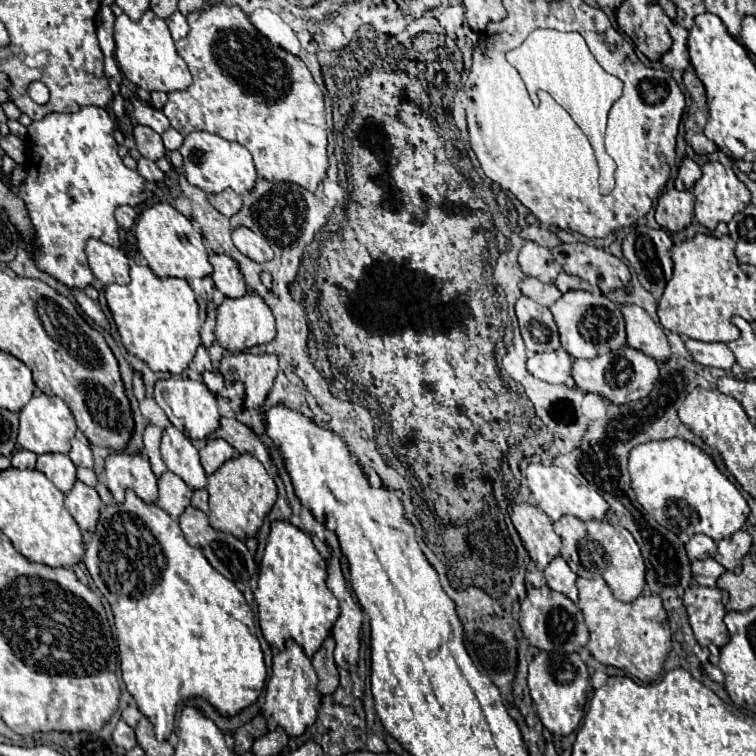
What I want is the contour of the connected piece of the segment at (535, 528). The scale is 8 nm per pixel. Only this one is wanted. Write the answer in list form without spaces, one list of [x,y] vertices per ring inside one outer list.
[[[528,502],[514,504],[510,518],[520,534],[524,548],[536,562],[536,568],[540,568],[542,572],[550,564],[550,560],[554,560],[560,554],[562,548],[562,540],[554,532],[552,520],[546,512]]]

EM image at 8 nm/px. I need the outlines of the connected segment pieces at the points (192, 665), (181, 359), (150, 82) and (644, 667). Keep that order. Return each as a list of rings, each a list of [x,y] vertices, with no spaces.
[[[132,490],[126,492],[126,500],[124,504],[114,504],[114,506],[106,506],[100,514],[100,522],[98,528],[94,532],[92,542],[86,548],[84,554],[84,564],[96,584],[96,588],[104,594],[104,598],[108,600],[112,612],[114,612],[114,624],[116,624],[116,640],[118,644],[118,660],[122,671],[123,681],[126,682],[128,692],[134,696],[138,710],[154,724],[154,732],[158,740],[168,740],[168,736],[174,732],[176,726],[176,712],[178,706],[184,706],[184,702],[192,700],[192,698],[204,698],[208,704],[212,704],[222,716],[236,716],[240,714],[244,708],[248,708],[250,704],[254,704],[266,684],[266,666],[264,666],[264,656],[260,650],[260,642],[258,642],[258,634],[256,634],[256,616],[252,612],[252,608],[248,606],[248,602],[244,600],[242,592],[234,586],[234,582],[230,582],[228,578],[224,578],[220,572],[216,572],[210,562],[204,558],[200,548],[192,548],[186,538],[182,536],[182,530],[178,526],[176,520],[172,520],[162,508],[158,508],[156,504],[146,504],[142,502]]]
[[[132,262],[130,264],[130,284],[110,284],[106,288],[106,300],[110,306],[110,312],[114,316],[116,328],[120,332],[124,348],[142,358],[154,372],[170,372],[170,374],[182,374],[188,364],[192,362],[196,348],[200,342],[200,328],[206,322],[206,300],[196,296],[190,284],[184,278],[158,278],[146,264]]]
[[[146,10],[142,20],[132,22],[126,14],[116,18],[114,24],[114,40],[116,40],[116,62],[126,80],[136,86],[144,86],[148,92],[176,92],[186,90],[192,84],[192,74],[186,62],[178,56],[174,48],[174,40],[170,30],[162,18],[158,18],[152,10]]]
[[[578,578],[580,600],[578,608],[584,614],[586,628],[590,632],[588,650],[592,656],[606,666],[624,670],[628,676],[640,682],[654,682],[664,666],[666,654],[670,652],[670,626],[666,610],[662,608],[660,596],[640,596],[634,602],[618,602],[604,578]]]

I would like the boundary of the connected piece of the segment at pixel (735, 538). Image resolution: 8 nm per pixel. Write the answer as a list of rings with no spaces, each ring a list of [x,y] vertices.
[[[746,530],[734,532],[730,538],[724,538],[718,542],[718,552],[716,552],[716,562],[720,562],[726,570],[740,574],[742,572],[742,558],[744,554],[750,552],[752,538]]]

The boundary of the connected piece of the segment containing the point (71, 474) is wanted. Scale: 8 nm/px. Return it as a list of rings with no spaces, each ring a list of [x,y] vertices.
[[[42,454],[38,456],[36,470],[44,472],[64,494],[76,484],[76,466],[68,454]]]

